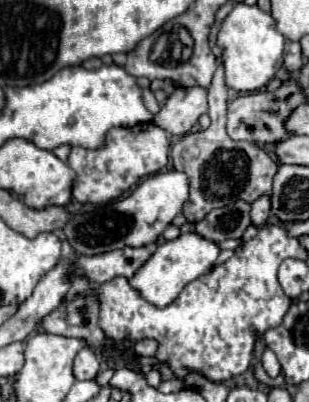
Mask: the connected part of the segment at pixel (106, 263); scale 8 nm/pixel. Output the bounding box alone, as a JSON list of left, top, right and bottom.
[74,247,152,285]

